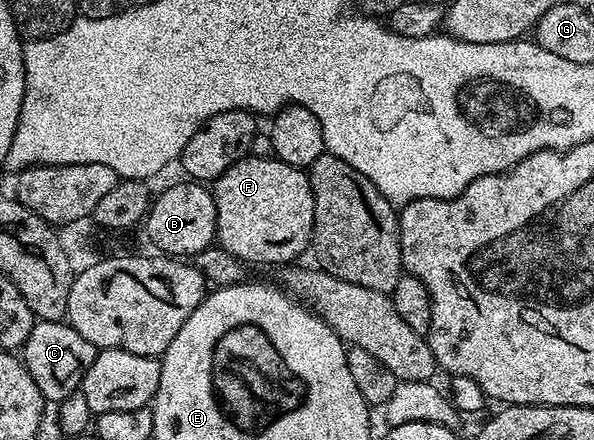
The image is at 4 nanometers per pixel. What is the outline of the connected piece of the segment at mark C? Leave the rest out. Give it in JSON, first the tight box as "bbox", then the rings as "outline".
{"bbox":[22,320,97,403],"outline":[[[37,320],[23,343],[22,360],[30,371],[34,383],[38,383],[38,391],[45,402],[58,403],[79,390],[97,352],[96,346],[82,339],[82,335],[78,335],[78,331],[74,331],[72,325],[64,321]]]}

